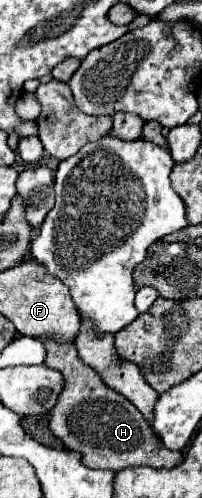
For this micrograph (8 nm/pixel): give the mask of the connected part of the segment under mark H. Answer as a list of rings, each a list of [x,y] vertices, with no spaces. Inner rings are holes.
[[[38,338],[46,348],[44,364],[58,368],[64,376],[64,390],[58,396],[58,404],[50,412],[50,430],[64,442],[68,450],[76,450],[82,456],[82,464],[90,468],[108,468],[112,472],[128,466],[152,466],[174,468],[182,462],[182,452],[166,450],[156,434],[152,434],[140,410],[122,394],[110,390],[94,368],[80,362],[74,342],[46,342]]]

